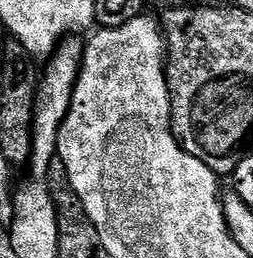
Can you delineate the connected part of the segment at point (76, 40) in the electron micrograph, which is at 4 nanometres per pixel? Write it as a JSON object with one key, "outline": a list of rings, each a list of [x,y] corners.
{"outline":[[[70,35],[57,46],[53,56],[48,58],[43,76],[37,86],[37,105],[33,108],[33,154],[27,172],[33,177],[45,177],[49,168],[58,160],[57,140],[63,119],[71,107],[77,76],[81,73],[81,61],[85,57],[85,41],[80,36]]]}

